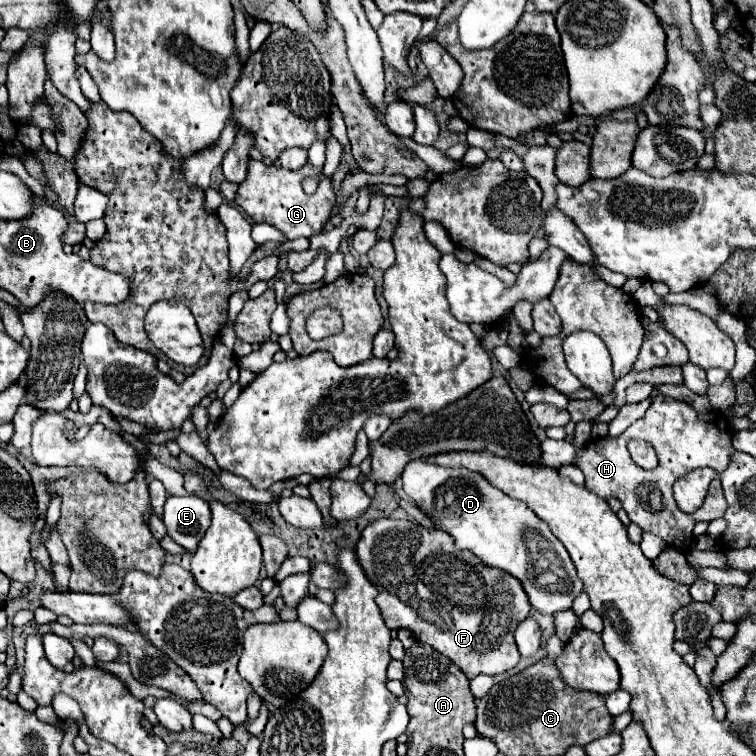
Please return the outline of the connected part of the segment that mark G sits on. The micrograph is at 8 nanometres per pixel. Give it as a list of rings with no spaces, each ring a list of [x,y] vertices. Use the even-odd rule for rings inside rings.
[[[250,160],[248,162],[248,176],[238,188],[236,204],[254,222],[266,222],[266,224],[278,228],[280,232],[284,232],[284,236],[288,240],[294,240],[298,236],[310,238],[310,236],[322,232],[326,220],[330,218],[330,210],[334,206],[336,196],[334,196],[330,178],[324,178],[324,176],[320,176],[318,190],[308,196],[302,188],[302,180],[306,176],[320,176],[320,172],[314,170],[310,164],[300,168],[300,170],[290,172],[290,170],[284,170],[284,168],[278,168],[278,166],[266,166],[264,162]]]

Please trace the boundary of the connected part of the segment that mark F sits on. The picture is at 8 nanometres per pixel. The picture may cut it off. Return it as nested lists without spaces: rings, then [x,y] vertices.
[[[374,520],[362,530],[356,554],[368,574],[368,580],[380,592],[376,604],[380,606],[382,618],[390,630],[406,628],[414,632],[420,642],[430,644],[440,654],[446,654],[470,680],[478,674],[498,676],[518,664],[520,654],[514,644],[514,630],[528,618],[530,612],[528,596],[524,596],[520,580],[508,576],[508,572],[482,566],[482,562],[468,550],[456,550],[452,536],[446,532],[426,530],[410,520]]]

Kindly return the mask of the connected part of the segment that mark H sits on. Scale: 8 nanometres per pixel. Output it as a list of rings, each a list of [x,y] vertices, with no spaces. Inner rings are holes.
[[[656,396],[650,404],[650,408],[646,410],[646,414],[636,420],[620,438],[598,438],[598,440],[590,440],[586,446],[582,446],[576,454],[576,460],[574,464],[584,472],[584,478],[586,478],[586,488],[594,494],[598,494],[600,498],[618,498],[622,502],[622,508],[628,512],[630,520],[634,524],[638,524],[642,530],[648,530],[648,532],[654,532],[658,534],[660,538],[664,538],[670,546],[676,546],[676,548],[688,548],[692,546],[692,528],[696,522],[700,520],[708,520],[708,518],[722,518],[724,512],[726,512],[726,500],[724,500],[724,492],[722,492],[722,486],[720,486],[720,480],[712,480],[712,486],[706,494],[706,500],[704,504],[692,512],[692,514],[682,514],[672,498],[672,484],[684,476],[686,472],[690,472],[692,468],[698,468],[698,466],[710,466],[714,468],[716,472],[722,472],[728,462],[730,462],[730,456],[734,452],[732,448],[732,442],[730,442],[730,422],[726,420],[724,414],[716,412],[716,410],[710,410],[710,412],[696,412],[692,406],[680,402],[680,400],[672,400],[672,398],[666,398],[666,396]],[[634,438],[634,440],[644,440],[648,444],[654,446],[656,450],[656,456],[658,456],[658,466],[654,470],[644,470],[644,468],[638,468],[630,454],[628,454],[628,448],[626,448],[626,442]]]

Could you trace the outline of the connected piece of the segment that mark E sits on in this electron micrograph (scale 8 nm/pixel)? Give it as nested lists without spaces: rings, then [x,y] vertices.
[[[170,496],[164,504],[164,524],[176,544],[194,552],[210,526],[210,504],[198,496]]]

